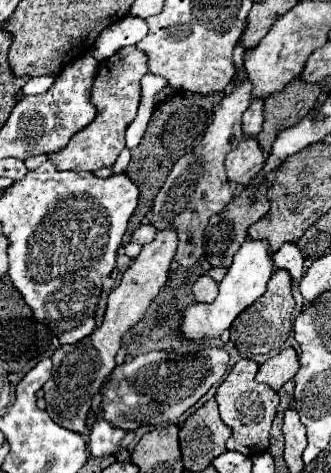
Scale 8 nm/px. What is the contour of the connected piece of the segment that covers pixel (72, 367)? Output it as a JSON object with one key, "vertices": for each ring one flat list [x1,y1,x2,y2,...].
{"vertices":[[174,228,160,230,156,234,156,238,142,248,140,256,132,262,132,266,124,272,120,286,110,292,102,326,96,328,92,332,92,336,88,336,76,344,60,346,52,354,52,362,54,362,52,376,44,384,42,390,44,390,44,400,46,400,46,412,50,414,50,418,56,424,60,424,68,430,74,430,74,432,86,430,86,420,88,420,88,414,92,408,92,398,116,366,114,356,120,350,122,334,144,316,144,312,148,310,148,306,154,300,154,296,158,294,158,290,166,284,170,262,176,254,176,244,178,244,178,236,176,236]]}

